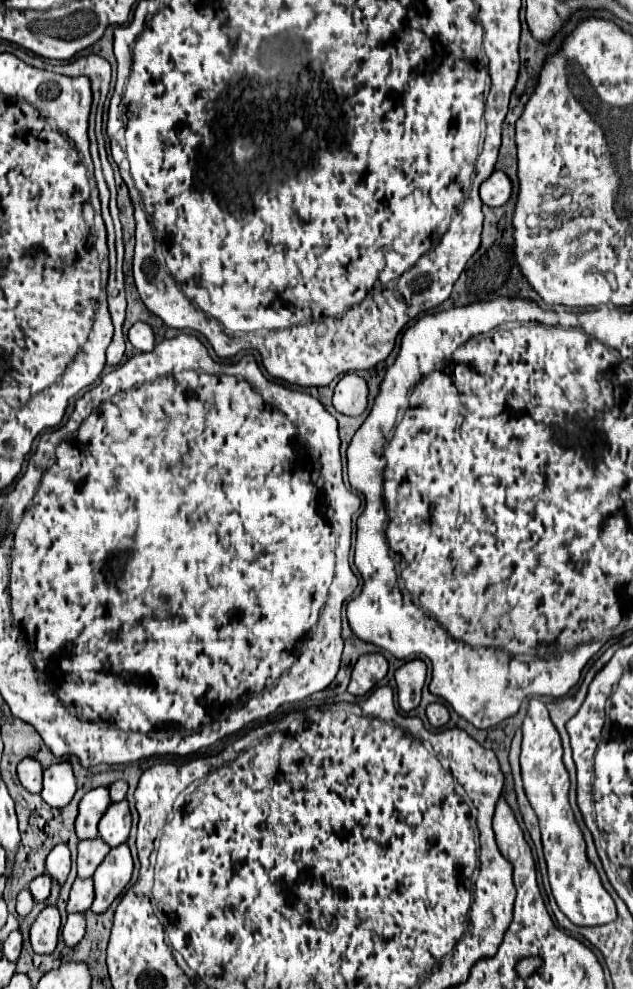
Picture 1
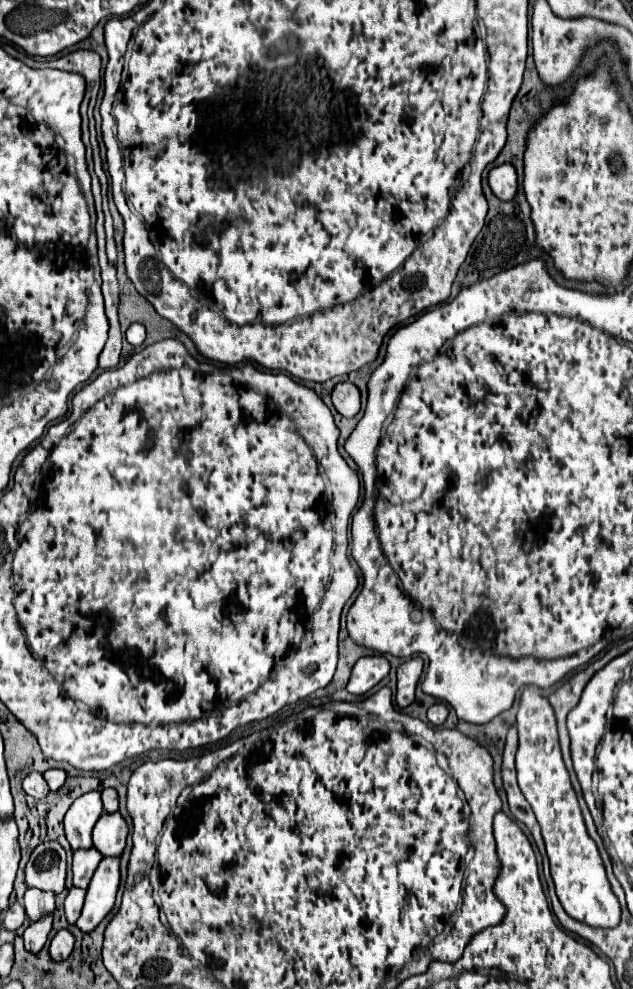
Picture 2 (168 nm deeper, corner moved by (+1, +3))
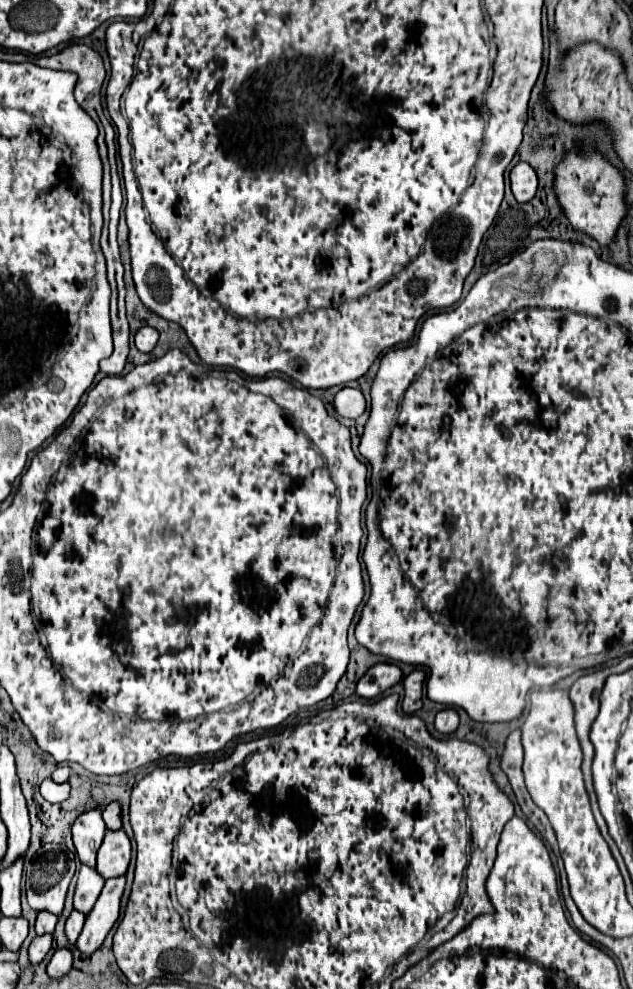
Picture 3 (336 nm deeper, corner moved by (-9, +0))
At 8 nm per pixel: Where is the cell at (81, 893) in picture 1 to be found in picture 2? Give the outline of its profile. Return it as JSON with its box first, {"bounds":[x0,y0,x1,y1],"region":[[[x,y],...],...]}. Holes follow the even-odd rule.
{"bounds":[64,888,86,924],"region":[[[72,888],[66,896],[66,902],[64,902],[64,910],[66,910],[66,918],[70,924],[74,924],[82,912],[82,904],[84,904],[84,896],[86,896],[86,890],[82,888]]]}

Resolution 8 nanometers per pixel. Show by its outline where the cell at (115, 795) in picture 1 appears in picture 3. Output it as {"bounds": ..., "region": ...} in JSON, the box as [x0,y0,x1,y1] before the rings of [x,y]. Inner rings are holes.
{"bounds":[102,803,122,831],"region":[[[110,803],[110,805],[106,805],[104,811],[102,811],[102,817],[104,817],[106,829],[110,829],[110,831],[118,831],[118,829],[122,829],[120,805],[118,805],[118,803]]]}

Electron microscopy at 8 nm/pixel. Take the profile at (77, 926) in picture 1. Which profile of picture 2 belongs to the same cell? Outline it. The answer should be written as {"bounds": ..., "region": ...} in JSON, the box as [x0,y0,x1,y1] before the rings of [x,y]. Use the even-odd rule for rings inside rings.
{"bounds":[50,928,74,960],"region":[[[64,928],[64,930],[56,932],[56,936],[52,938],[50,956],[52,956],[52,960],[66,960],[70,956],[72,948],[74,948],[74,936],[70,930]]]}

